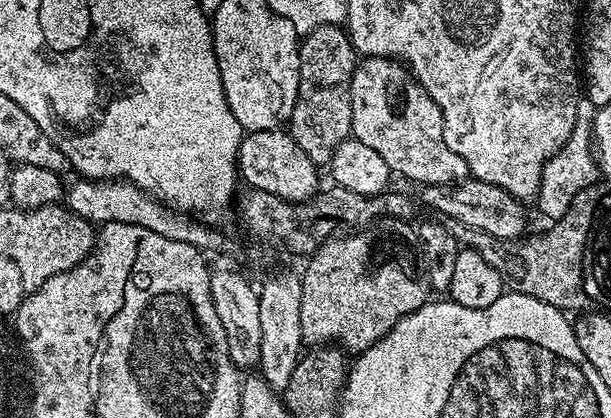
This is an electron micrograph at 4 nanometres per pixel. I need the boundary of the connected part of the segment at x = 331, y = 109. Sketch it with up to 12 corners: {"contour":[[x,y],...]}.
{"contour":[[347,28],[303,34],[294,143],[317,167],[352,137]]}

